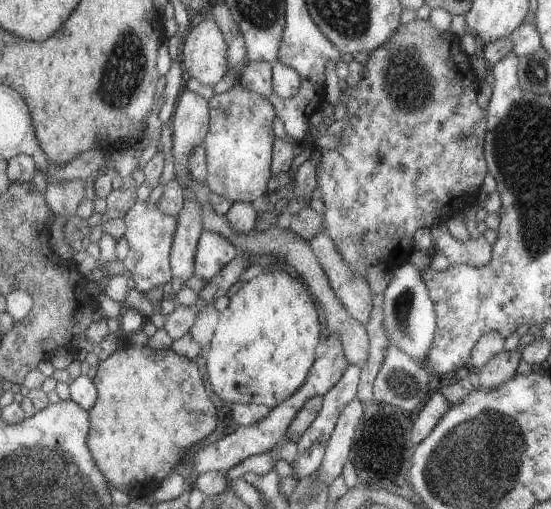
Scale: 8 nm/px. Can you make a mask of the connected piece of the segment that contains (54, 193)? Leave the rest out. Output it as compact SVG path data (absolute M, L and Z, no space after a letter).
M82 179L60 181L47 186L44 198L56 218L69 219L84 198L85 188L86 183Z

